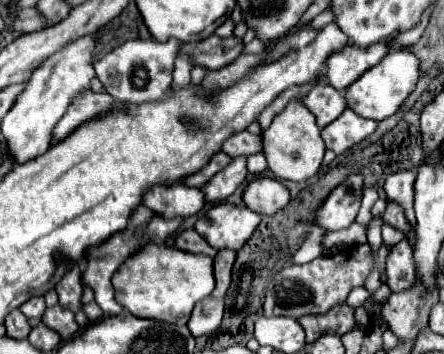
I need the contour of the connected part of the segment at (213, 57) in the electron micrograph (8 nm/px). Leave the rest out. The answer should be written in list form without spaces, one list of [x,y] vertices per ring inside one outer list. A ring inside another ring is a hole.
[[[212,34],[200,44],[184,44],[182,50],[190,52],[194,64],[206,66],[208,70],[220,70],[232,64],[244,52],[244,42],[242,38],[236,38],[236,36],[220,38]]]

